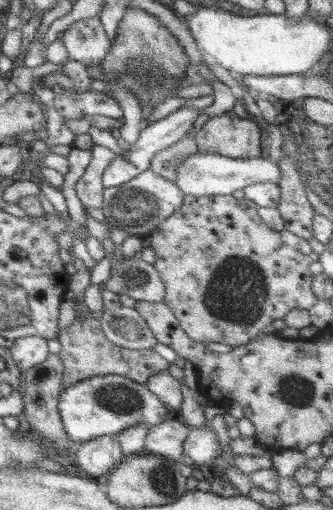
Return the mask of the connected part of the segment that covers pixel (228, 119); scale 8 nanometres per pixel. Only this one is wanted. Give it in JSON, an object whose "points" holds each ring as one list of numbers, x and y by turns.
{"points":[[233,111,211,117,195,133,197,151,232,159,260,158,262,127,248,118,242,119]]}

